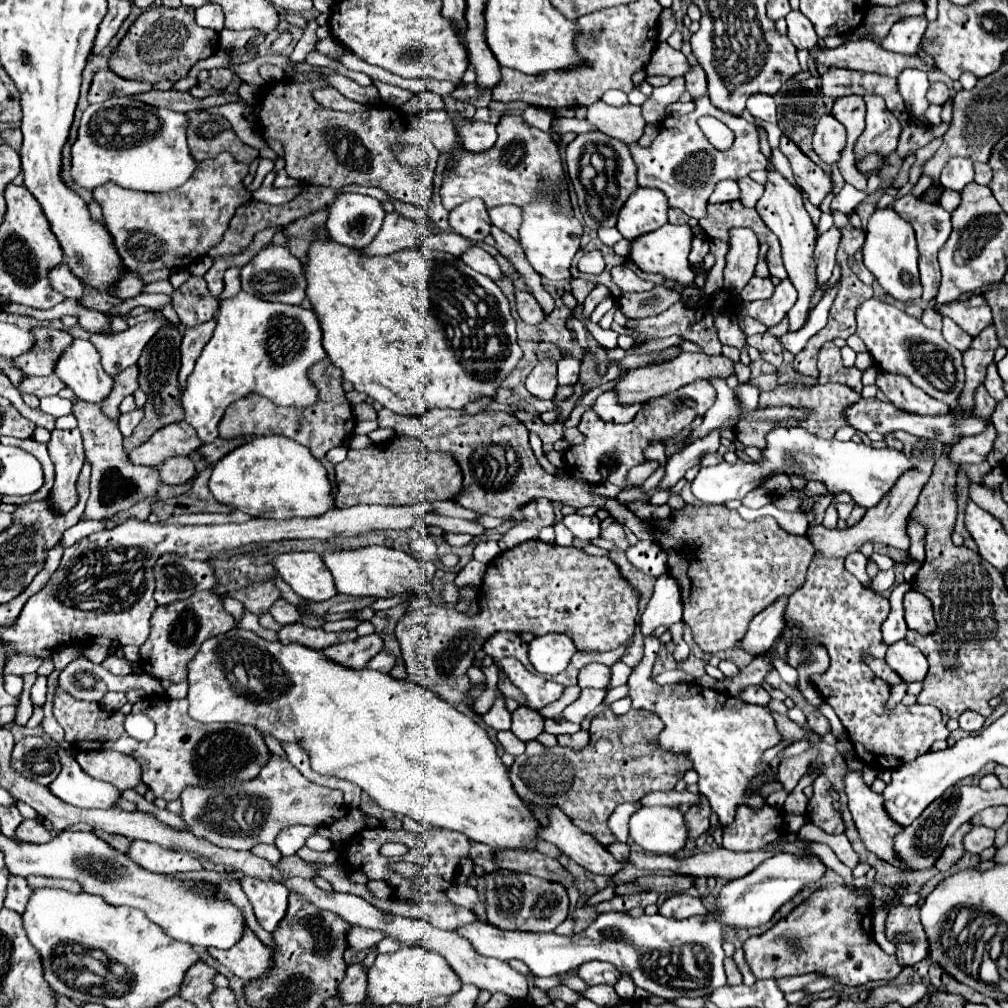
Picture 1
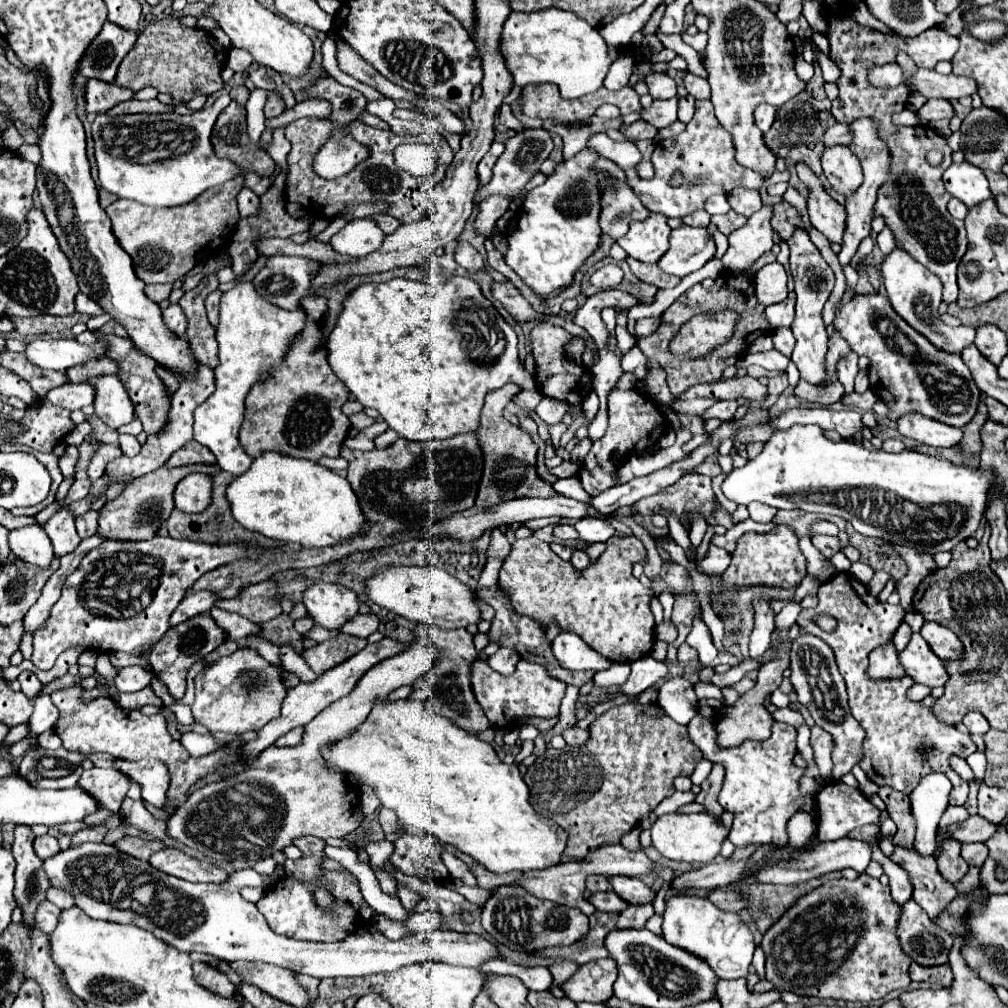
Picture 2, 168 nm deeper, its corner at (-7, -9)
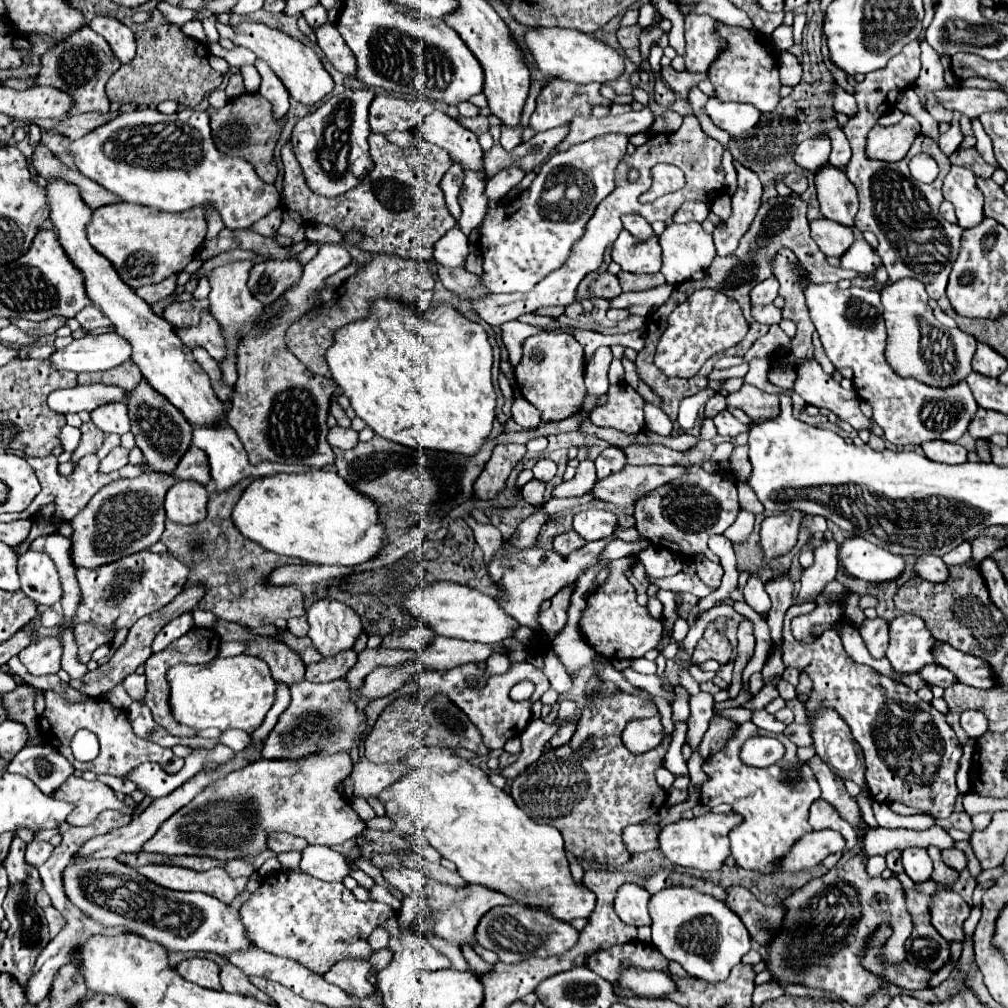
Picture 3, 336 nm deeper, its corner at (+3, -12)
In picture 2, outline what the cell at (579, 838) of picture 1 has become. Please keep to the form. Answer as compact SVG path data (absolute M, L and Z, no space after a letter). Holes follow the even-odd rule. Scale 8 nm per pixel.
M609 876L609 884L629 904L645 904L645 902L653 902L655 898L655 892L637 878L633 880L627 876Z

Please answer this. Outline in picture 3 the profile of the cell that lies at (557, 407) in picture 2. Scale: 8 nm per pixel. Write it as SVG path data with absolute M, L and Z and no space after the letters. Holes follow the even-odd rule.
M515 391L515 401L511 407L511 417L523 429L537 429L541 423L541 413L527 401L519 391Z

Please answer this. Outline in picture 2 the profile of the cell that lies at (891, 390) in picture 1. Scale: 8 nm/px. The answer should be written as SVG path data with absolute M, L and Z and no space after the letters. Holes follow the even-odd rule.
M909 412L897 420L897 430L903 436L909 436L927 446L953 448L961 438L961 428L951 428L949 424L939 424L939 420L927 420L927 416L919 416L917 412Z

